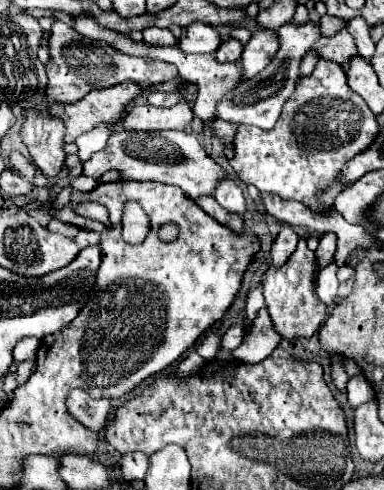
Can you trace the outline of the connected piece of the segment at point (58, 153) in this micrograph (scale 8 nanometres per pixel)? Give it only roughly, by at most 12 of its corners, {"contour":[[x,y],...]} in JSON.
{"contour":[[27,112],[21,138],[47,178],[65,166],[65,126]]}

